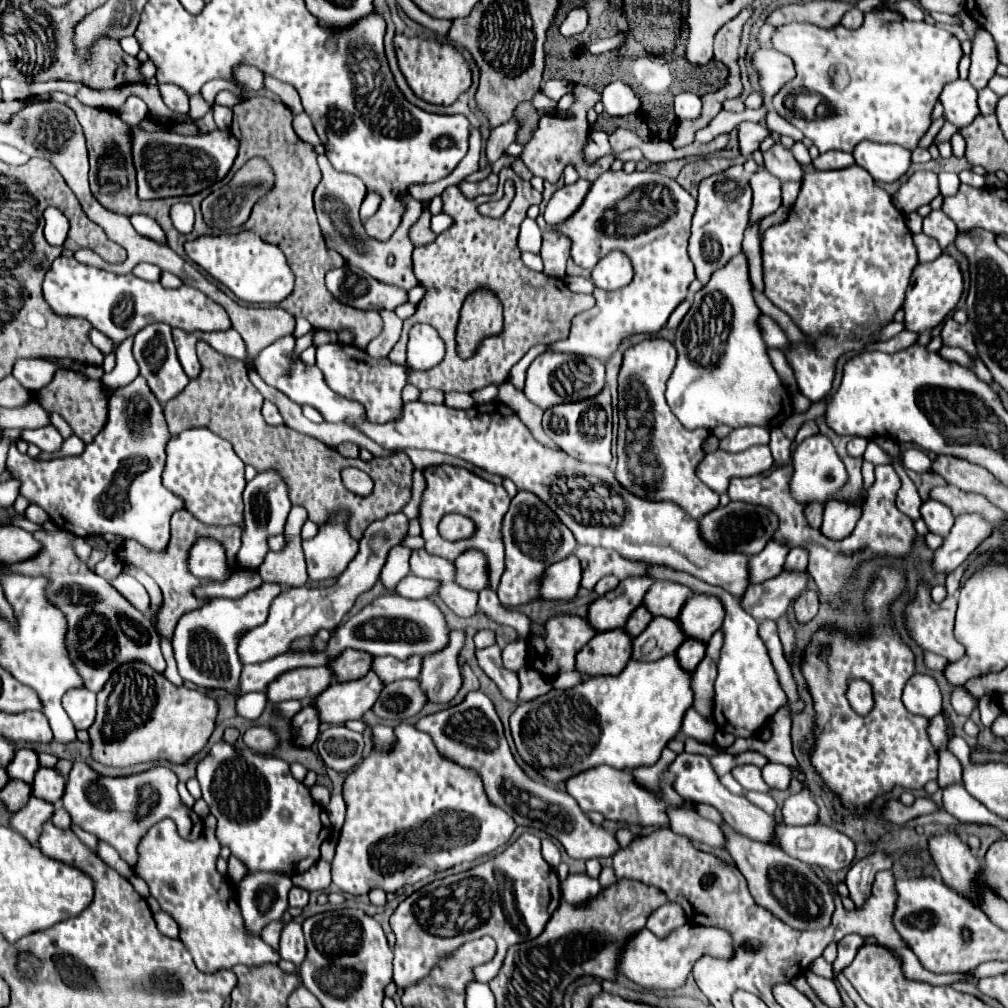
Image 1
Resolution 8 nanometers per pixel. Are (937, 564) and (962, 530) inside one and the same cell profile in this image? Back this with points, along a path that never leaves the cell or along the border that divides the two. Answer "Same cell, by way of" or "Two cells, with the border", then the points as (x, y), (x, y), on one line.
Same cell, by way of (950, 546)

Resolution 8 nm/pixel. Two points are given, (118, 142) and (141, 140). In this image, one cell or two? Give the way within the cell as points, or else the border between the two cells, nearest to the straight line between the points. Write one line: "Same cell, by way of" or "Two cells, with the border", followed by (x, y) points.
Two cells, with the border (116, 112), (122, 119), (122, 122), (129, 127), (131, 155), (137, 177), (138, 198), (151, 201)

